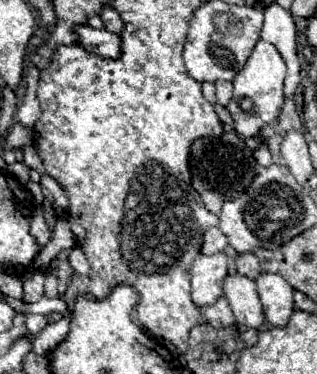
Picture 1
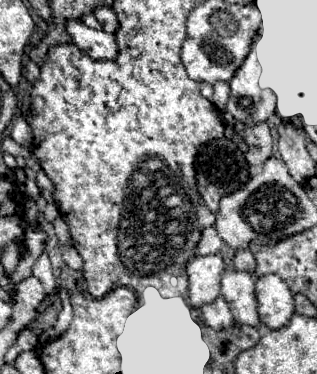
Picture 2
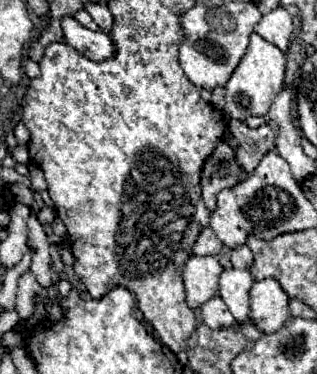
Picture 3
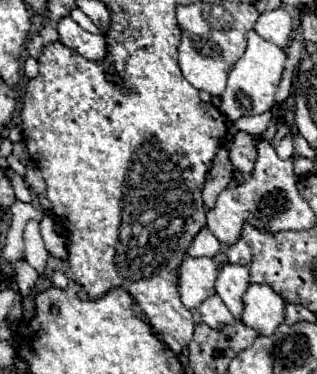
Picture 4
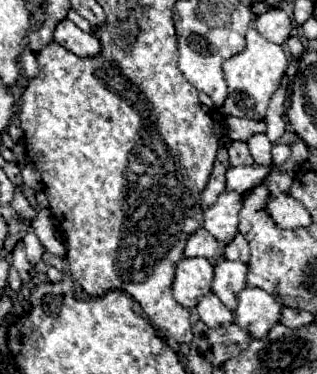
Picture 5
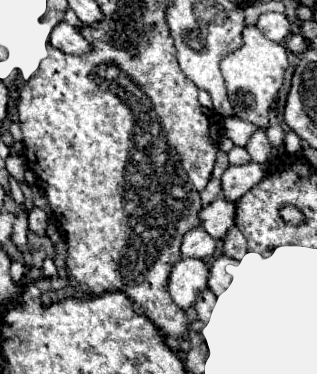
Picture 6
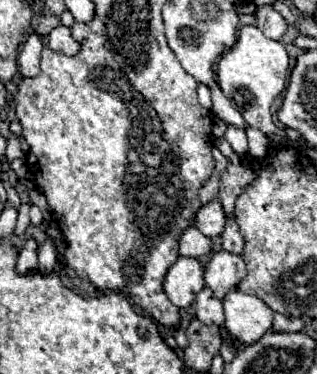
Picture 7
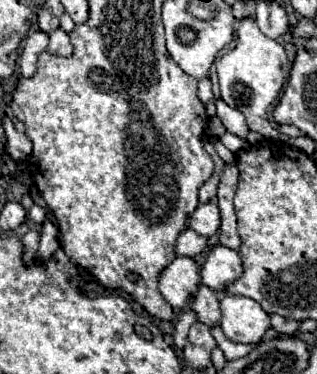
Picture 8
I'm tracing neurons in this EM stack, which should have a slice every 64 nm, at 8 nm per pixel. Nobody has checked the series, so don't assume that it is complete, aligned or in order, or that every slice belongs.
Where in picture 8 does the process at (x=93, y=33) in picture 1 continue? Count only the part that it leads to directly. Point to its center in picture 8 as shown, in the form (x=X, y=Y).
(x=59, y=42)

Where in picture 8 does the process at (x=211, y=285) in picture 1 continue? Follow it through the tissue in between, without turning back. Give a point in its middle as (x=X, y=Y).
(x=180, y=281)

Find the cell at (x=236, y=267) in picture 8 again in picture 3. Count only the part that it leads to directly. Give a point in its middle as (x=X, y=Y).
(x=235, y=284)

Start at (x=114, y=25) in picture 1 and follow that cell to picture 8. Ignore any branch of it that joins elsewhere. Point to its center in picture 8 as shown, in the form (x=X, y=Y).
(x=76, y=5)

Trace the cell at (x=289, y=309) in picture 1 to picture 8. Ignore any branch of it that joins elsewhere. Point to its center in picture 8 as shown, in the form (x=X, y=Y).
(x=241, y=318)

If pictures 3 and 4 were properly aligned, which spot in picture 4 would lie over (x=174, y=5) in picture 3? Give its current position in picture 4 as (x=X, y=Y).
(x=174, y=5)

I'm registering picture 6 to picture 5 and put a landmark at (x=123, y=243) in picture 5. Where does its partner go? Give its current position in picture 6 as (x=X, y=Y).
(x=123, y=243)

